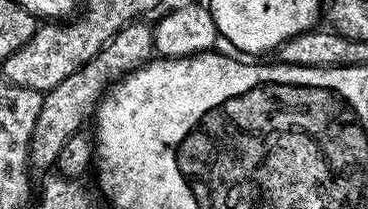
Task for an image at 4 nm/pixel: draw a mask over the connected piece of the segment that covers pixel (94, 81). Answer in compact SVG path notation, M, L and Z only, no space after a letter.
M138 20L127 24L122 30L113 37L111 42L98 52L94 58L87 64L83 64L83 68L79 68L75 72L71 72L71 76L67 76L67 80L55 84L55 88L44 91L41 99L41 107L39 108L39 116L35 120L35 128L31 132L31 140L29 141L29 165L34 171L45 170L56 167L59 160L59 152L63 152L63 144L67 144L67 140L72 134L78 133L82 129L81 126L85 122L85 117L90 117L93 111L96 111L97 103L101 101L106 90L117 81L123 74L130 74L132 70L139 69L146 62L154 57L153 48L153 26L145 20Z

